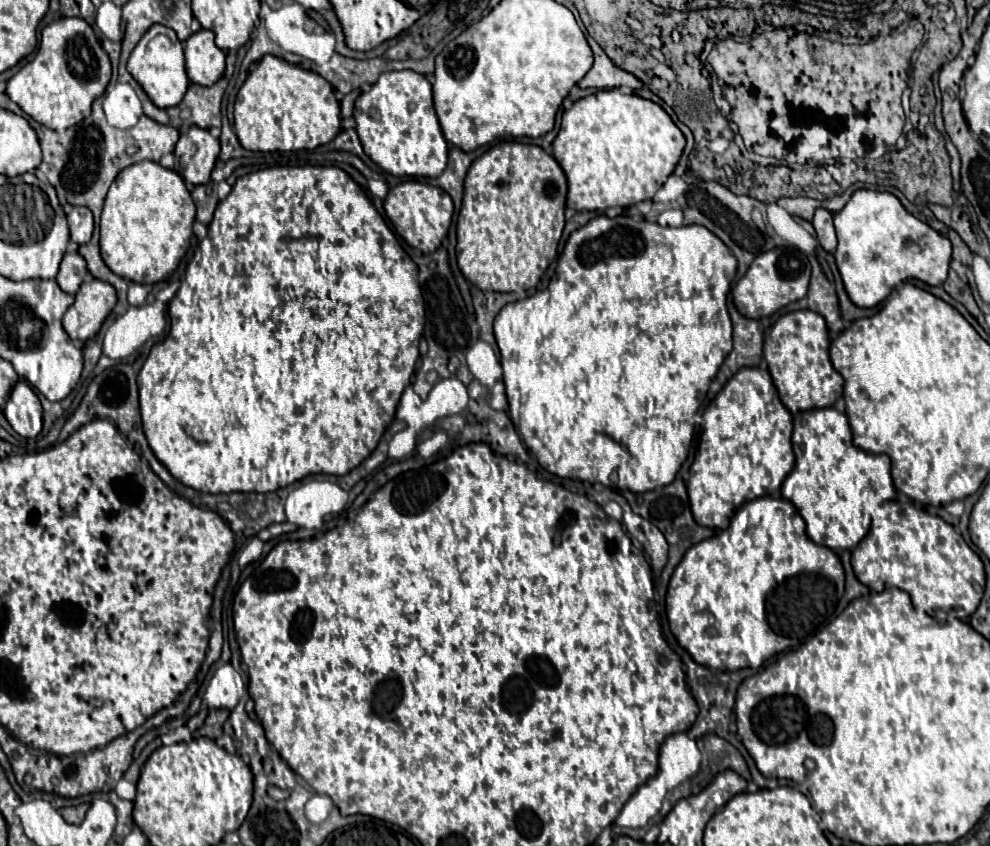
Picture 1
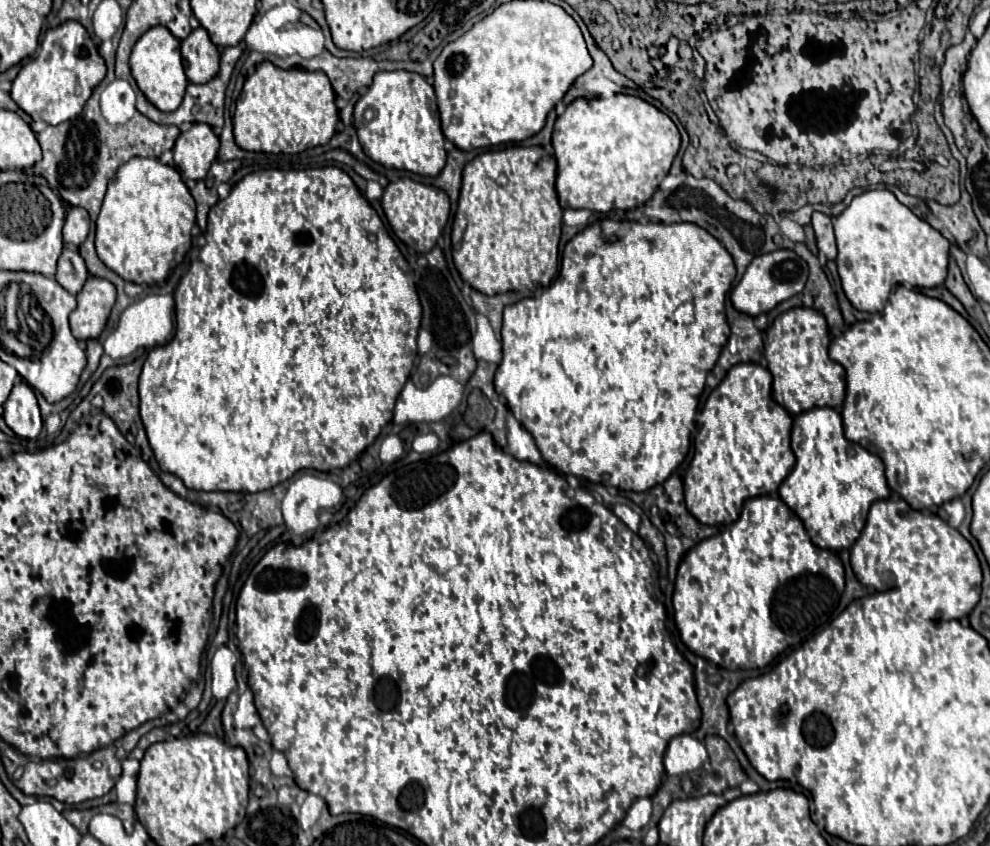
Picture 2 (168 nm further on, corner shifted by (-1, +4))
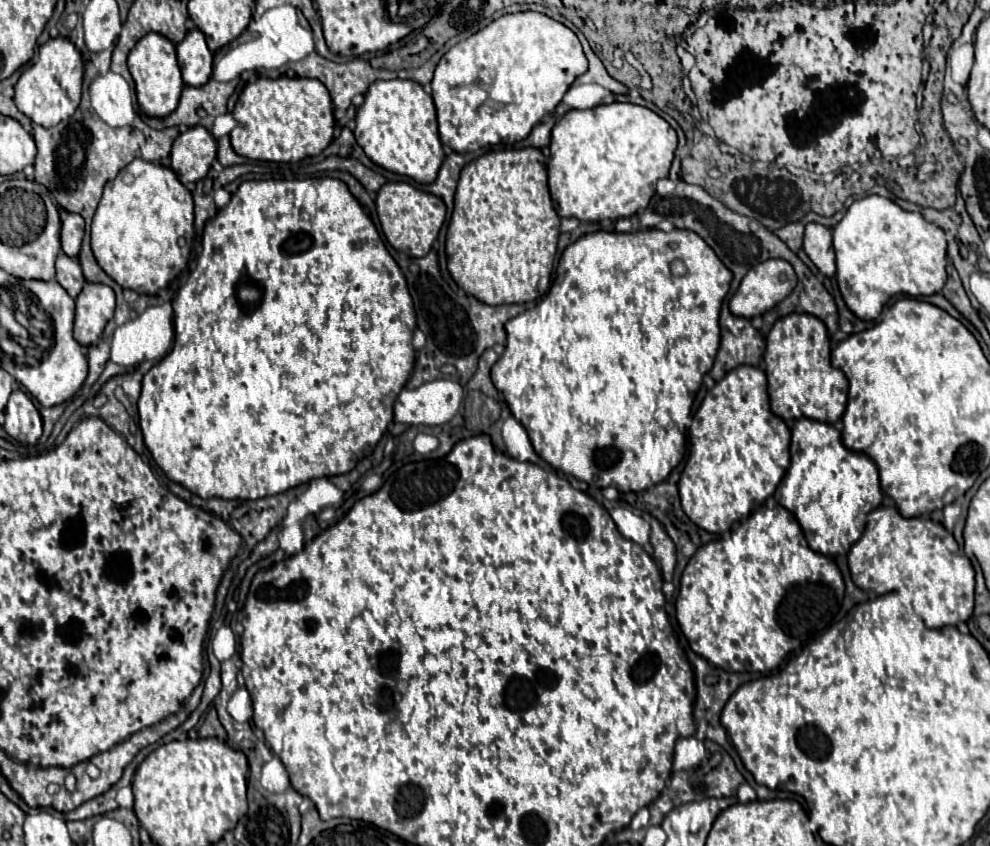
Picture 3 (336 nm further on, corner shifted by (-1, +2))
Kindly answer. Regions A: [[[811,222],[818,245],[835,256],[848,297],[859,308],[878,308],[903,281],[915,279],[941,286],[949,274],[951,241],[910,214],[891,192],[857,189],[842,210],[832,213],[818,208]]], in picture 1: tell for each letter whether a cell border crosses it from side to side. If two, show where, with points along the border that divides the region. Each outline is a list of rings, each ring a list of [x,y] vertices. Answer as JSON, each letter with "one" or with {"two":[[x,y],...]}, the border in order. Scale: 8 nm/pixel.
{"A":{"two":[[833,213],[832,223],[836,234],[834,253]]}}

